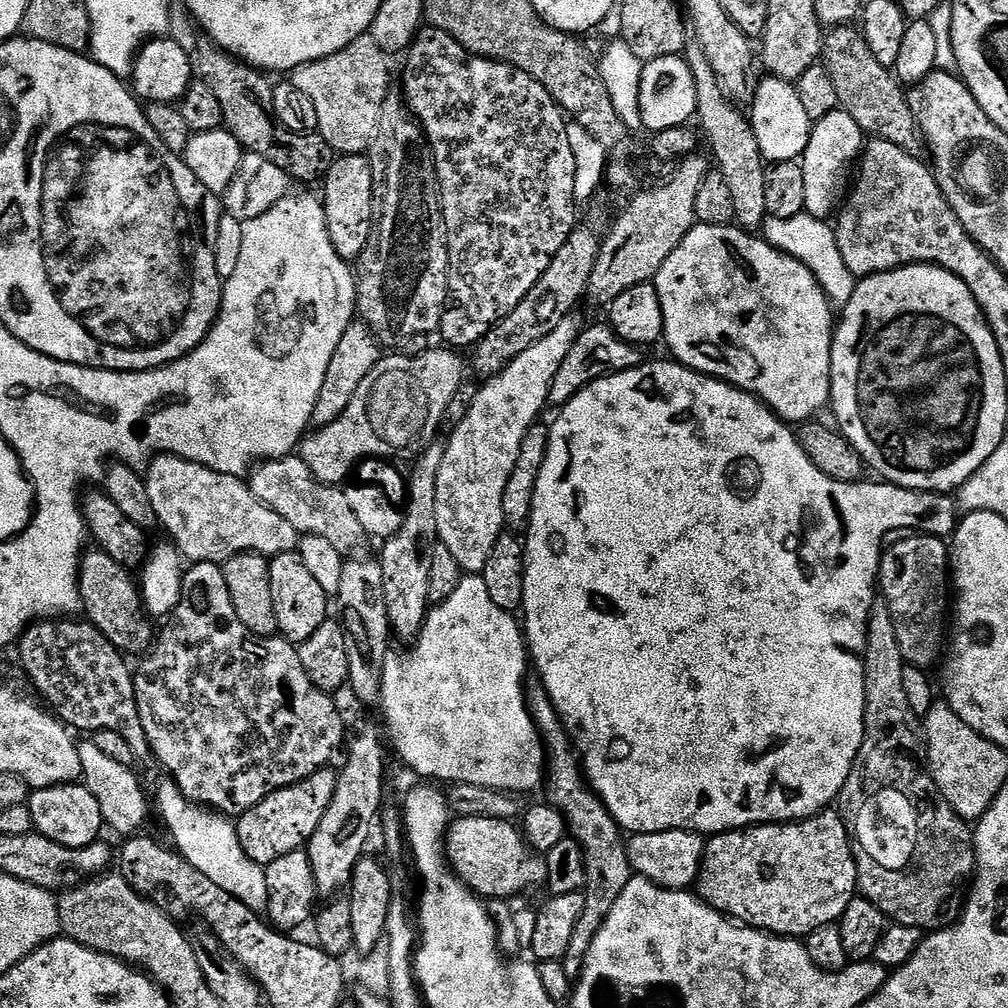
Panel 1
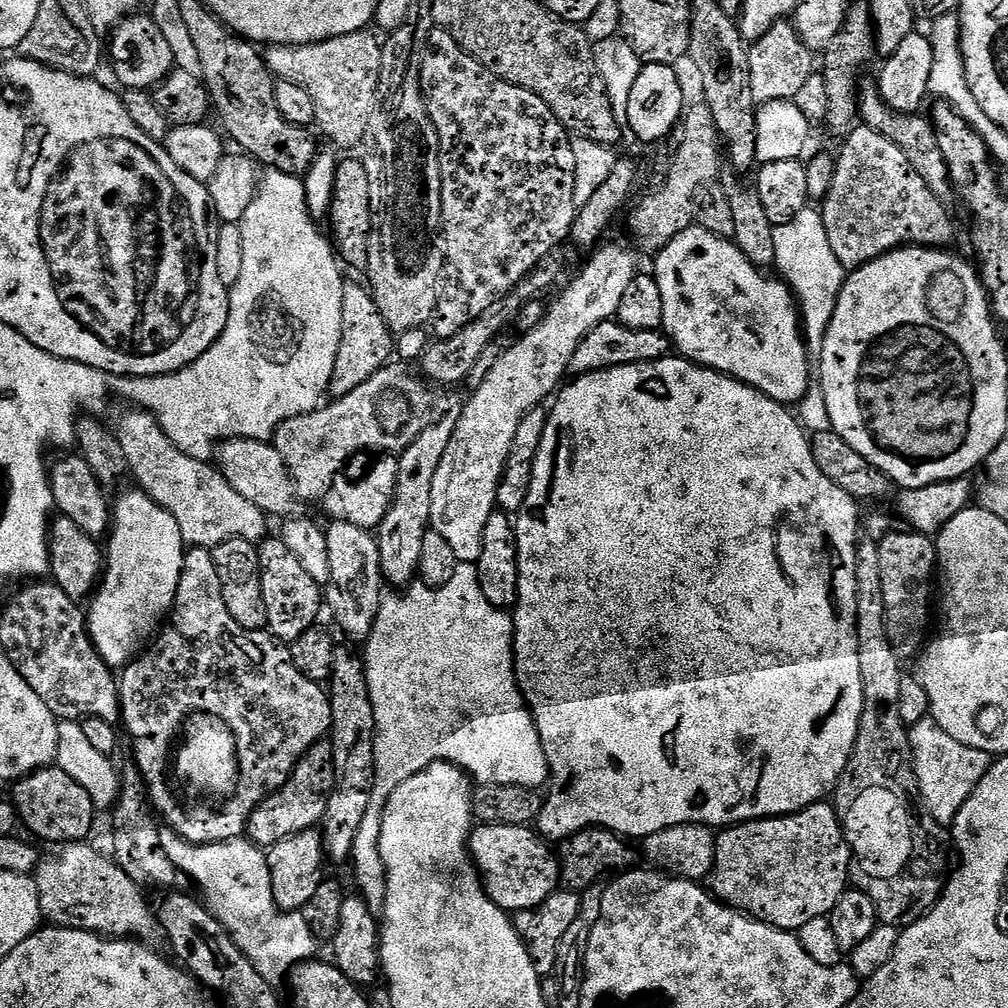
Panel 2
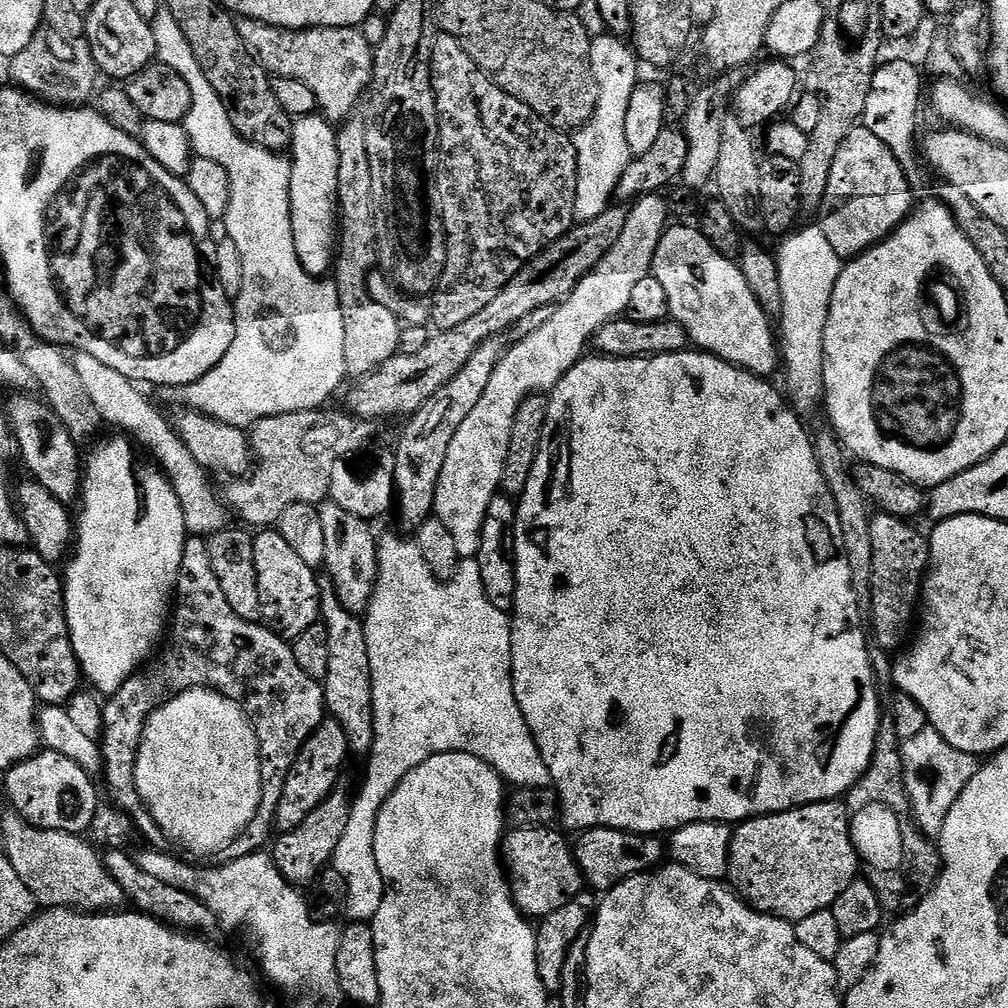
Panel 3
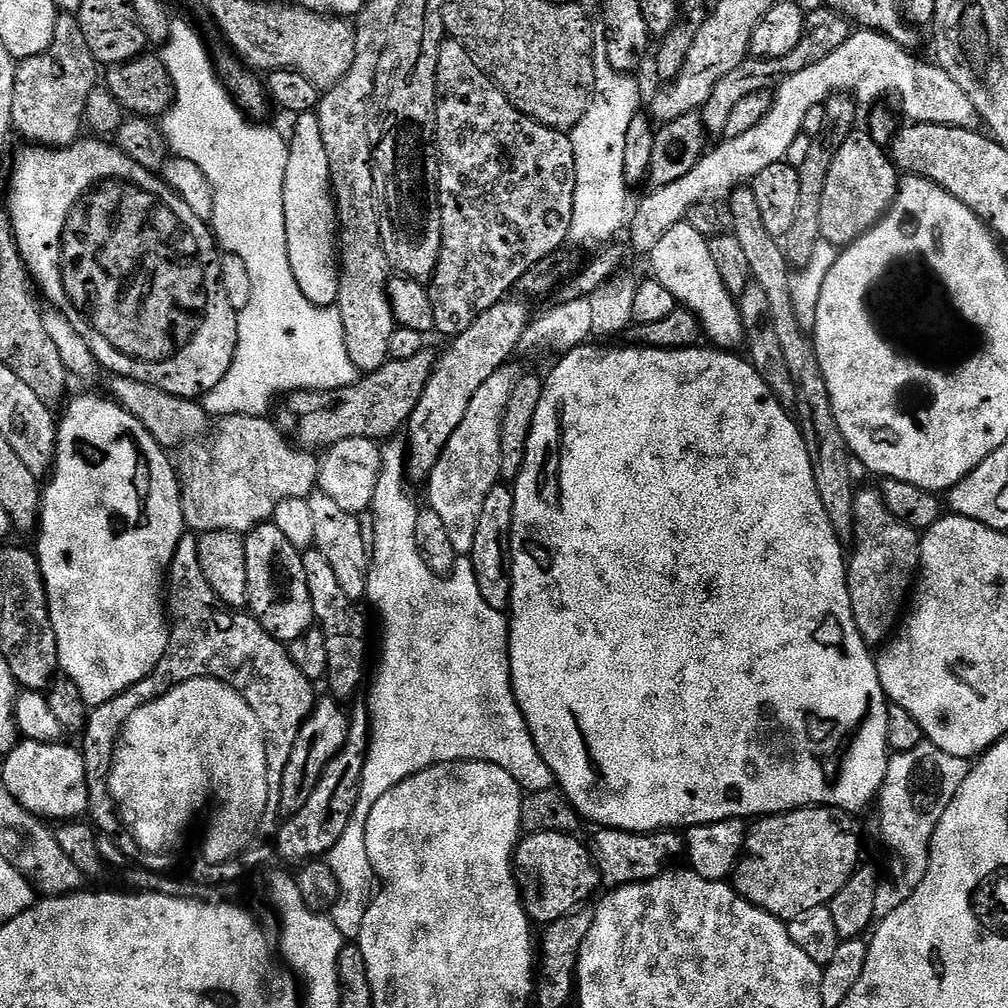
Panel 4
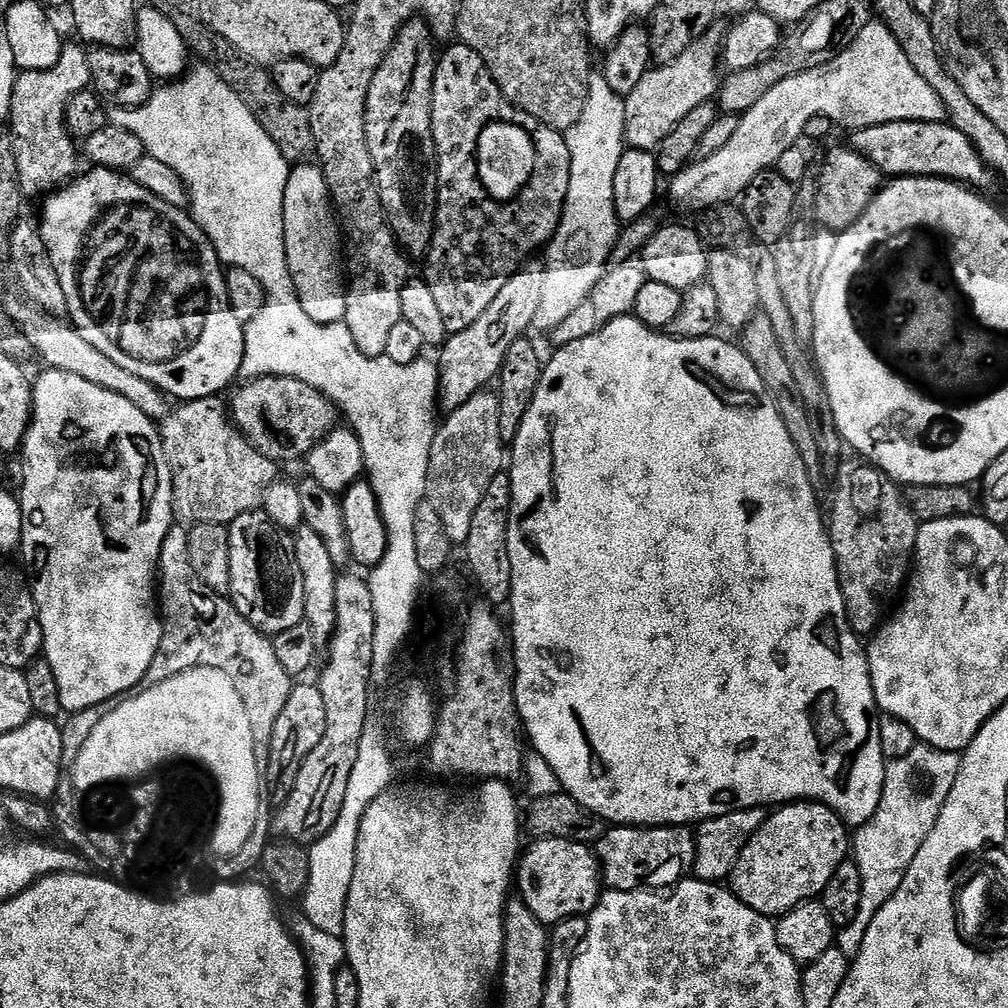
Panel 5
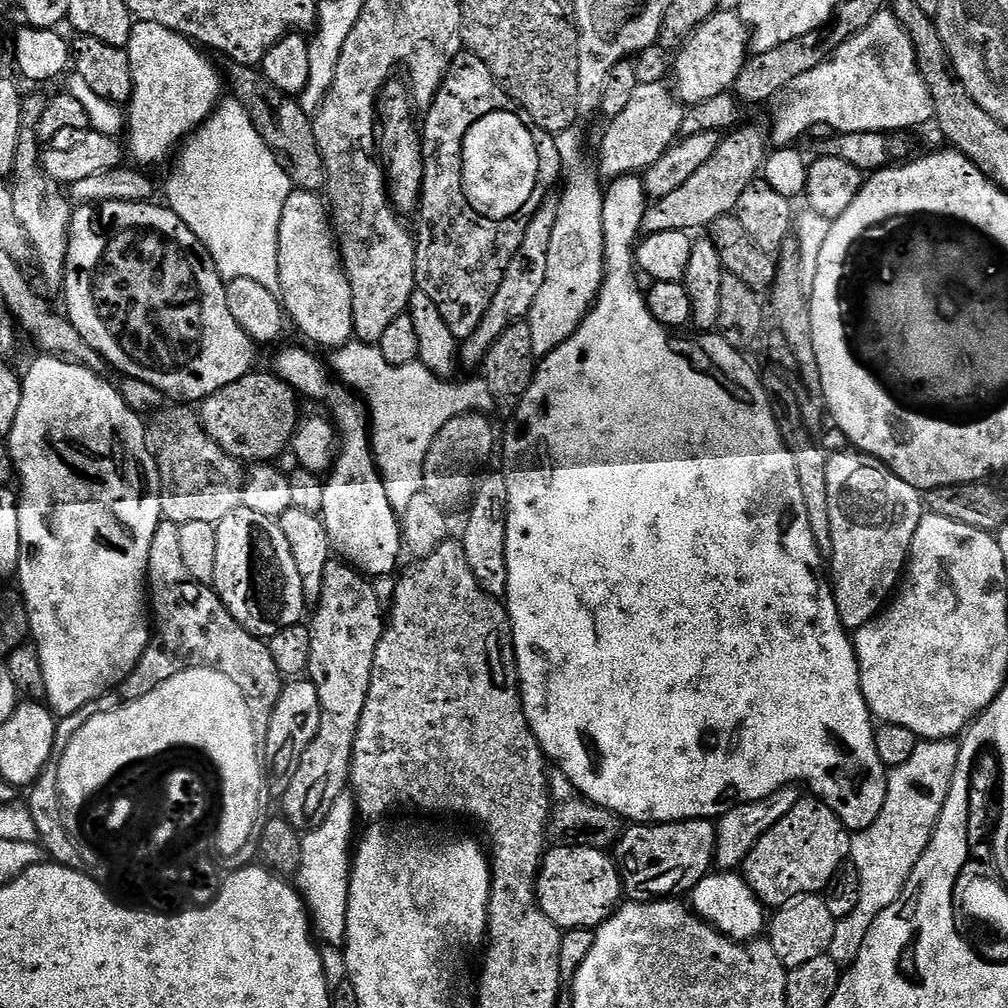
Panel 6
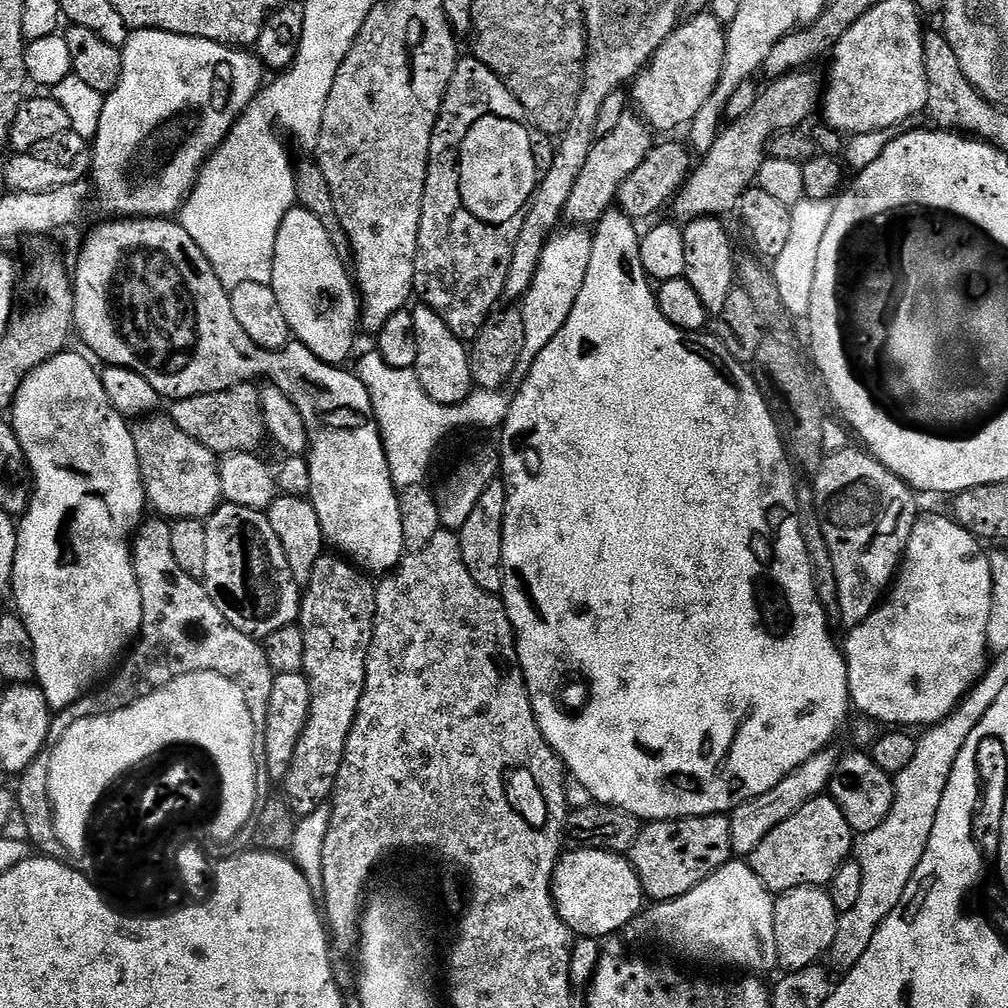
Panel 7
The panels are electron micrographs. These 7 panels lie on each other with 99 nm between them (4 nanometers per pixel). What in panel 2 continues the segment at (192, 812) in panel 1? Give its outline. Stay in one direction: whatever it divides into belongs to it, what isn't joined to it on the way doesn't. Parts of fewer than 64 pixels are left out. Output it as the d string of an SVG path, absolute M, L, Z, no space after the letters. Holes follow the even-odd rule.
M161 831L162 846L170 854L170 862L188 879L193 880L204 891L203 903L221 926L228 932L229 938L238 949L253 963L255 970L262 974L266 982L273 986L285 983L286 977L297 964L303 964L315 957L316 936L312 933L313 925L307 915L300 912L282 912L274 902L272 879L267 855L247 838L225 840L221 843L191 844L176 832Z

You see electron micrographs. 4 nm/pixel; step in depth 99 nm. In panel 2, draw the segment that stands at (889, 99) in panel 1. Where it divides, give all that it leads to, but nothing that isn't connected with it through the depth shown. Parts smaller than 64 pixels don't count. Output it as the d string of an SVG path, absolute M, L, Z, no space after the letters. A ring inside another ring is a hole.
M865 79L858 89L858 116L867 127L873 128L878 134L890 138L910 158L910 166L918 170L926 186L934 190L941 202L952 206L957 203L956 189L952 187L950 166L946 166L946 158L942 154L942 146L938 146L938 134L931 119L923 120L923 115L896 112L885 102L880 93L880 85L875 79Z

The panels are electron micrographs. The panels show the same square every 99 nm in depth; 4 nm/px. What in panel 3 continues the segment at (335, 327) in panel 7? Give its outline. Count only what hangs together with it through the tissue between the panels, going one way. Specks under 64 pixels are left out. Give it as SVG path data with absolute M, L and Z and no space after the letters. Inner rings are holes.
M319 114L298 116L292 122L290 149L290 222L294 230L294 246L302 266L309 274L324 278L333 271L334 257L338 251L338 146L337 129L333 121Z

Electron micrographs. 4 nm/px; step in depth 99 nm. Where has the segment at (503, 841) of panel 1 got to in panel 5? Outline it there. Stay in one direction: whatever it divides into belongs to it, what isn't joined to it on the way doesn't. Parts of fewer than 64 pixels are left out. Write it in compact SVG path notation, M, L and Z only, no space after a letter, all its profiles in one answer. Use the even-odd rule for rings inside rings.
M550 838L549 840L533 839L532 845L523 849L514 869L514 888L519 899L541 920L545 926L562 922L571 916L584 916L602 895L602 877L600 861L589 845Z

